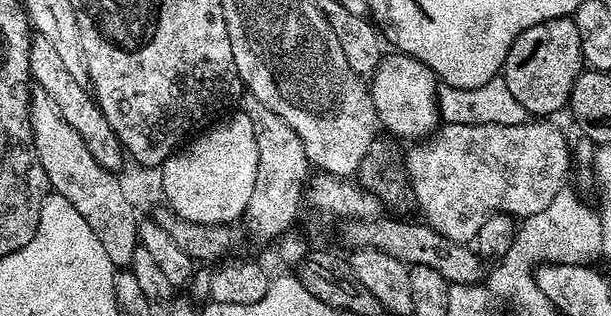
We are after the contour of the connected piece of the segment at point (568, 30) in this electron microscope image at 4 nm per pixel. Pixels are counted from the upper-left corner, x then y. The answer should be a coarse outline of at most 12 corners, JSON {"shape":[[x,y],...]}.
{"shape":[[574,17],[513,40],[501,76],[528,115],[570,103],[584,66]]}

